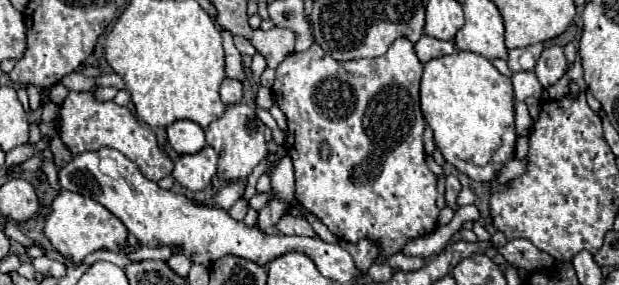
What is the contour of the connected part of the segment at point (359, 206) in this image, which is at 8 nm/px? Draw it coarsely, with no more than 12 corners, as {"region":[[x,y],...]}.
{"region":[[423,62],[275,70],[295,196],[385,262],[437,228]]}

